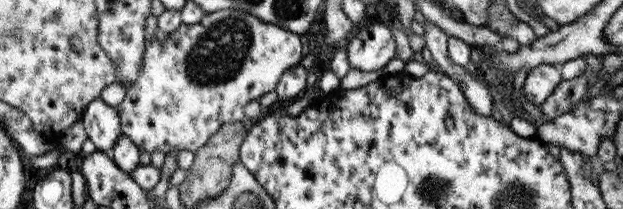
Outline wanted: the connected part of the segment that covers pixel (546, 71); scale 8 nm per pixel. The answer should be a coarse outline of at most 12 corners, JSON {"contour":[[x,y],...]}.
{"contour":[[552,64],[527,71],[521,92],[540,105],[560,81]]}

